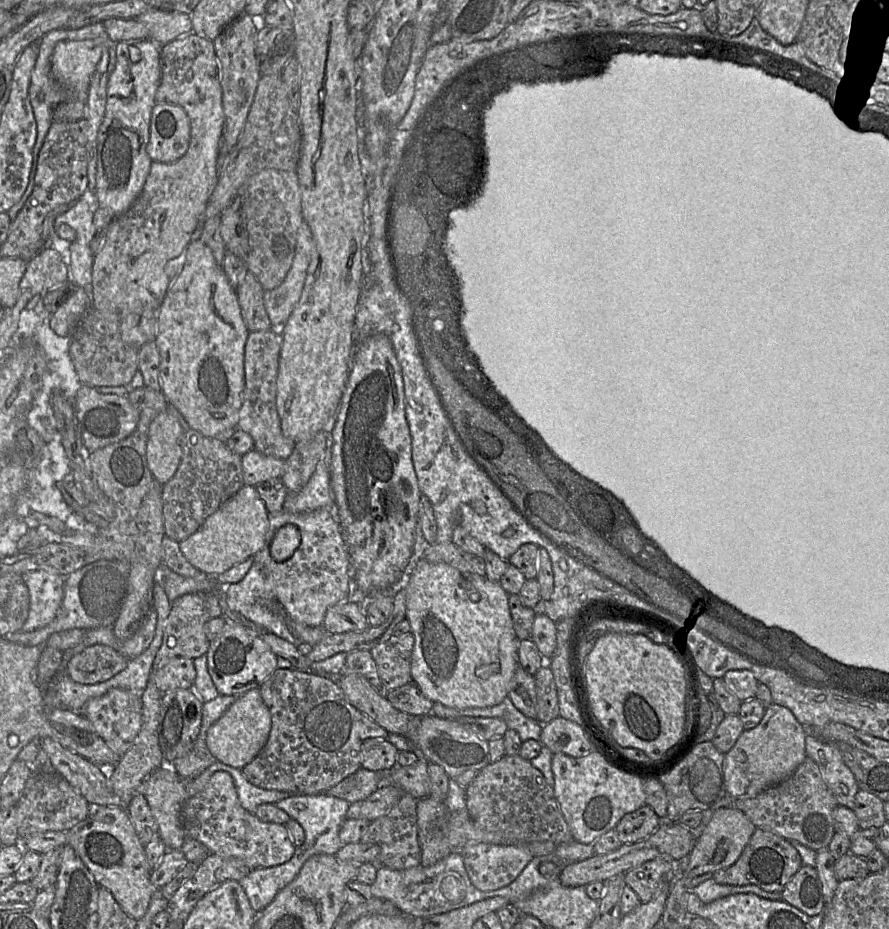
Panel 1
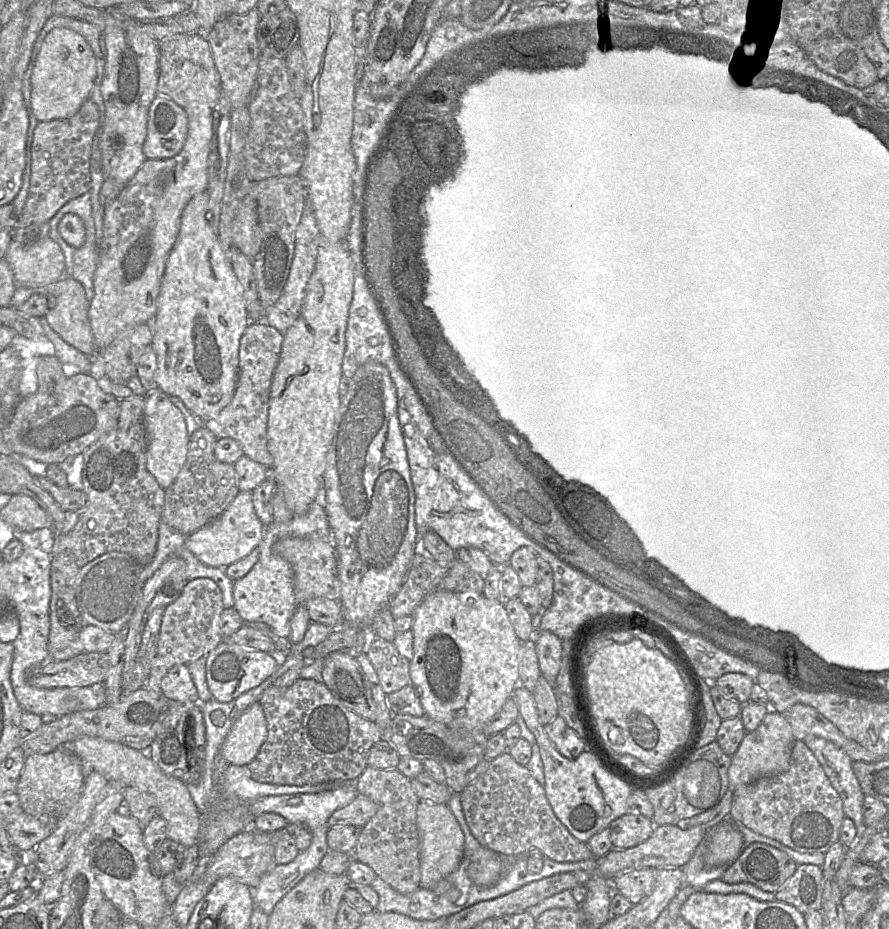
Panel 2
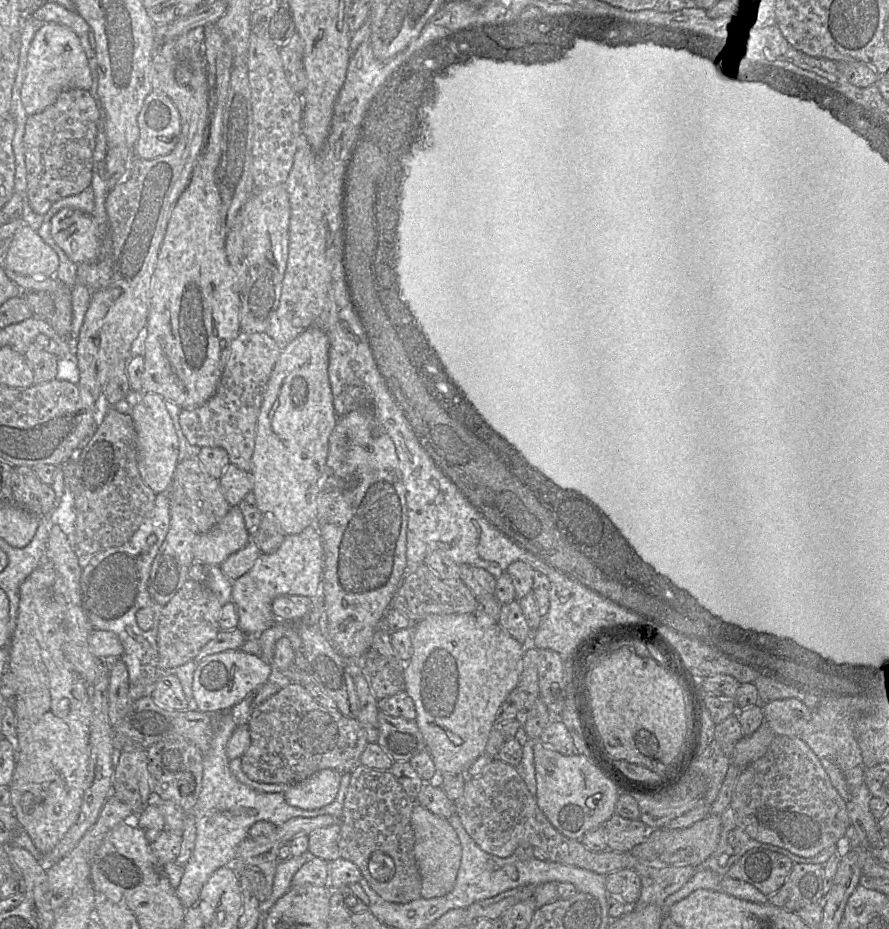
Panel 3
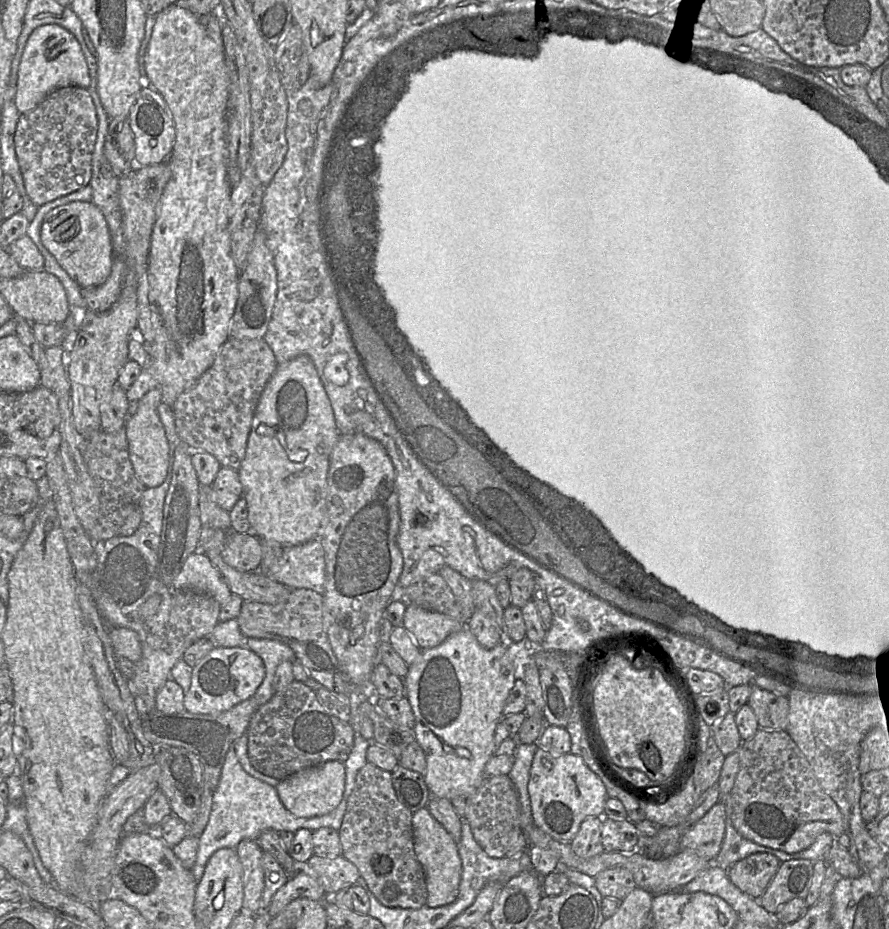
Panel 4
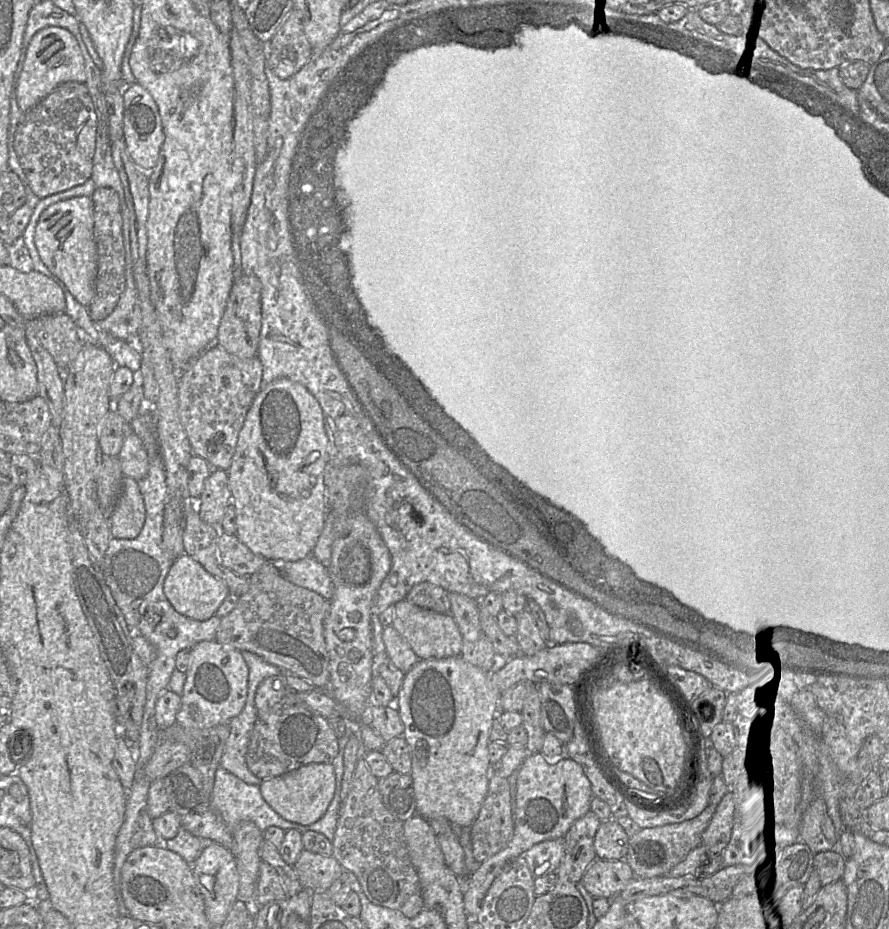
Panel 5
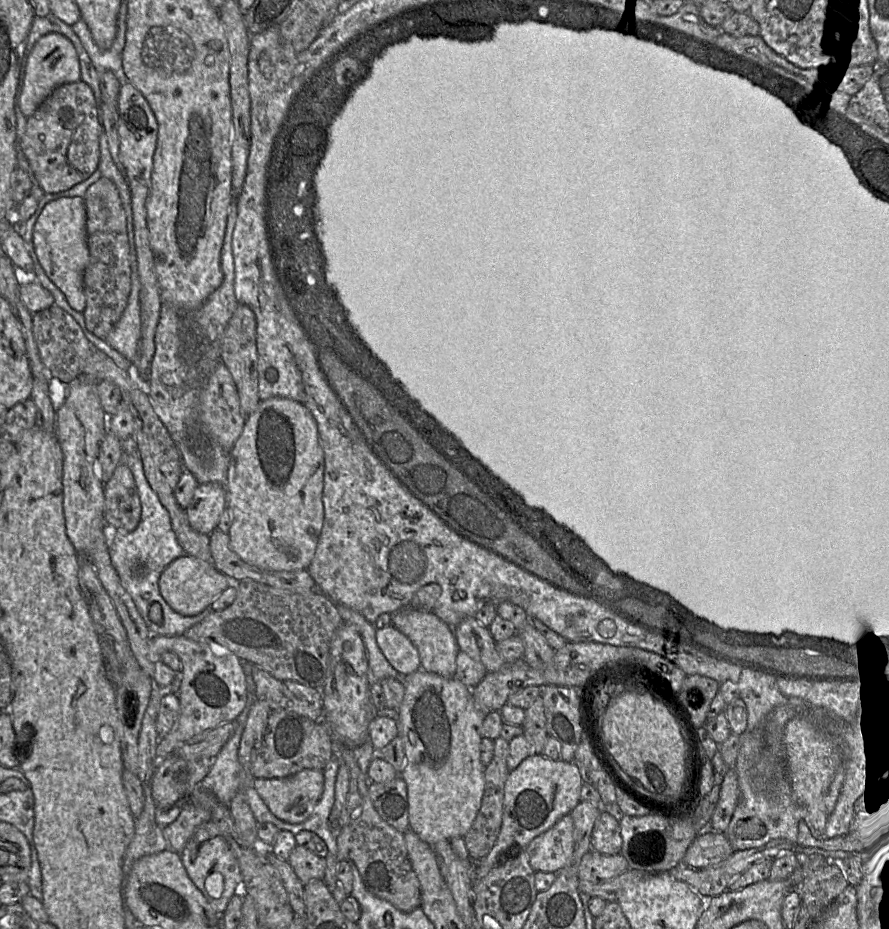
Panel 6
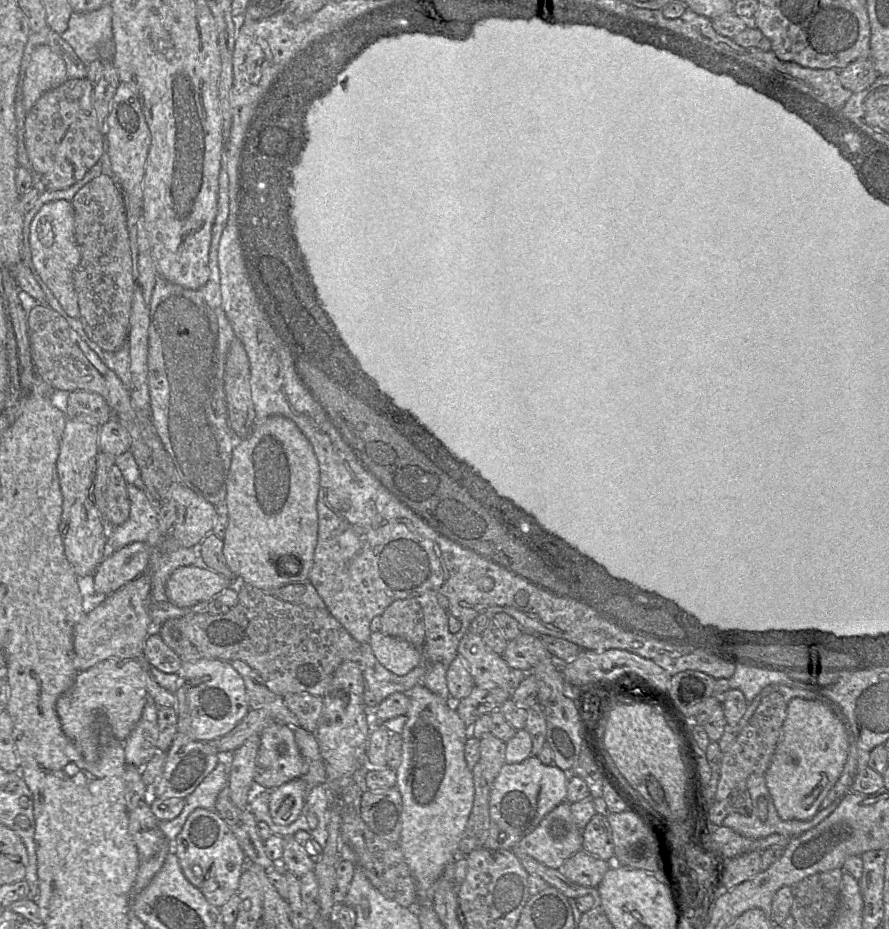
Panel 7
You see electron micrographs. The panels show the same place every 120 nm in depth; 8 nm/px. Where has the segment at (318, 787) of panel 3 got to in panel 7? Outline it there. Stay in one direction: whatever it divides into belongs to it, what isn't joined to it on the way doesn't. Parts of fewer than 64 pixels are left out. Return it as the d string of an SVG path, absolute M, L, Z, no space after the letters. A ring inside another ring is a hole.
M302 777L271 788L269 813L272 821L278 825L288 825L294 822L303 810L309 791L310 789Z

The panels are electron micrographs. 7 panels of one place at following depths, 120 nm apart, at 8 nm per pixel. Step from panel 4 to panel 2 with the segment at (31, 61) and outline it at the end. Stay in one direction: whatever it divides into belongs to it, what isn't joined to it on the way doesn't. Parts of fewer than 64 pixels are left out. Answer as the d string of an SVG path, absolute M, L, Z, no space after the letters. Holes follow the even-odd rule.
M54 28L45 37L31 75L30 102L39 121L70 118L90 98L96 78L96 59L86 39L74 30Z

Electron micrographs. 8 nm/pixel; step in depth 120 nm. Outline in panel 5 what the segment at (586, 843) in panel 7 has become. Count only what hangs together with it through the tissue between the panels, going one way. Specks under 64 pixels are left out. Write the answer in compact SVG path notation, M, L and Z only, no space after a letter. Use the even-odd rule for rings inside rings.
M615 819L601 820L593 841L596 859L624 860L628 842L629 836Z

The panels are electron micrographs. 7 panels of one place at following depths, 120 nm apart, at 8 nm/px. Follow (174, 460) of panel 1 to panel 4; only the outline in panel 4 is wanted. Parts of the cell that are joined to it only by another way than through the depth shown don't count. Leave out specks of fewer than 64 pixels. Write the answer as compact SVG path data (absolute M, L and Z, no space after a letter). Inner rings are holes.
M159 388L148 391L140 399L137 412L132 417L129 417L125 424L129 457L133 470L138 480L146 488L154 488L161 485L166 479L169 468L170 447L165 428L157 412L161 398L162 395Z

